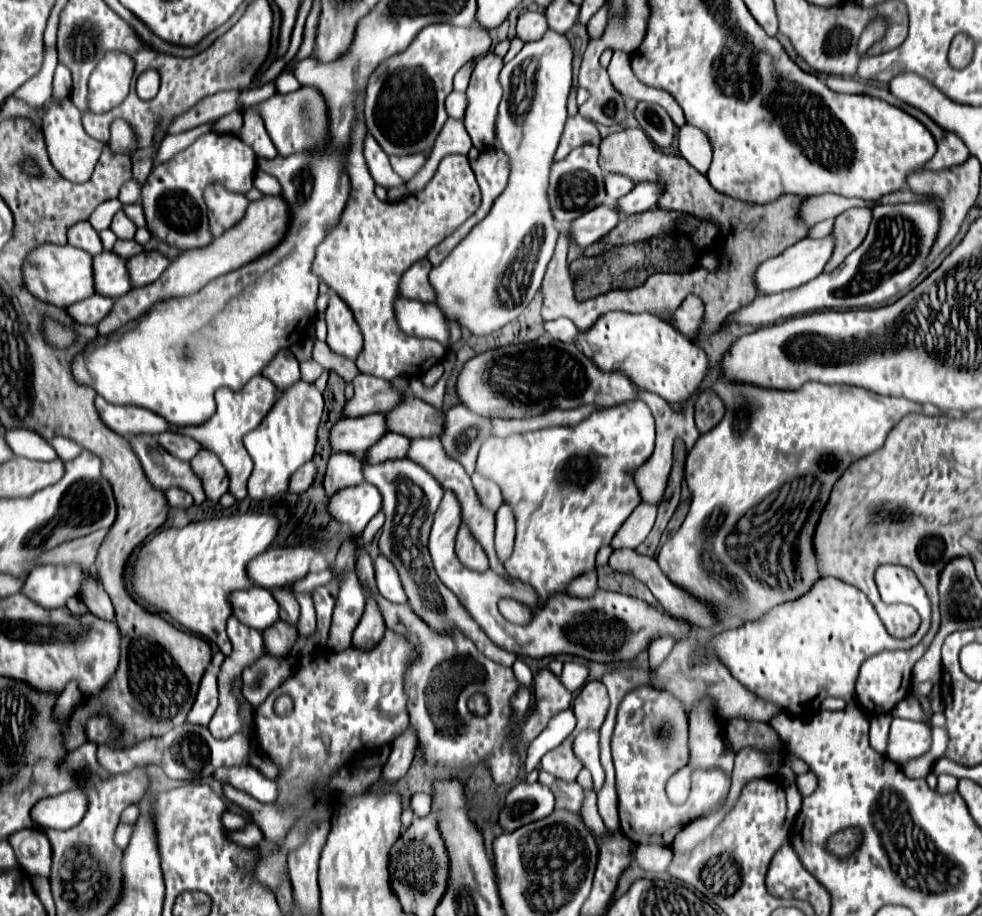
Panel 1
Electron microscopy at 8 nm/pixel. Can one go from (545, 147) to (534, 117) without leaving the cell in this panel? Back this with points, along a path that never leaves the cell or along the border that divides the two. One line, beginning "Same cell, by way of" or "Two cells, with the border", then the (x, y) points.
Same cell, by way of (539, 132)

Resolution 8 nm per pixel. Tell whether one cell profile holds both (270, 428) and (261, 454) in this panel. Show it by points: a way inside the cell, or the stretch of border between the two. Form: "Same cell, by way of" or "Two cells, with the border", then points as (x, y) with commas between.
Same cell, by way of (275, 449)

